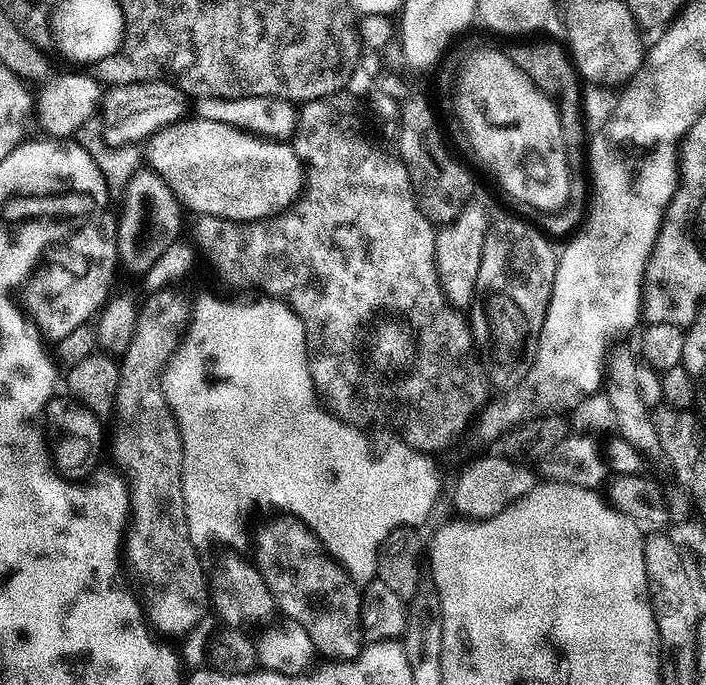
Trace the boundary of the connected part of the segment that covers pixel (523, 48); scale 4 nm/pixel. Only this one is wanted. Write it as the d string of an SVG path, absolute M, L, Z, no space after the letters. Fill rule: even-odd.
M536 40L533 44L528 42L516 42L510 48L512 61L521 68L529 78L539 86L547 96L552 99L552 104L558 110L562 130L564 131L564 141L568 147L568 170L571 173L572 185L568 200L559 210L545 215L542 228L549 237L567 237L575 233L583 224L586 215L586 201L590 196L590 180L586 172L586 132L584 136L584 100L580 97L581 77L578 75L576 66L569 55L565 60L560 60L560 52L565 48L561 41L556 40Z

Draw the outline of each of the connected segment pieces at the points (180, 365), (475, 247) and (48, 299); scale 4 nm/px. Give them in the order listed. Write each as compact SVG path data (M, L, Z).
M204 292L201 296L196 296L193 300L190 300L190 311L188 313L188 322L181 335L180 344L176 348L176 352L173 353L172 357L168 360L168 365L164 367L164 377L162 378L162 390L166 394L166 402L170 406L170 410L174 414L176 419L176 425L180 431L180 437L182 438L182 454L184 455L184 461L182 462L182 494L183 494L183 504L184 509L186 510L187 516L187 528L190 530L191 542L197 546L203 546L211 537L216 538L222 542L226 542L232 546L232 548L238 548L236 546L240 545L245 536L246 536L246 516L259 505L270 506L272 508L278 507L279 511L286 512L288 511L291 515L301 519L307 524L308 528L311 529L313 533L321 540L324 544L324 548L327 549L329 553L334 557L335 560L339 561L343 565L344 569L348 572L349 576L357 582L367 582L369 580L377 579L376 567L380 561L380 547L386 542L386 538L394 530L399 528L414 528L420 525L423 525L423 520L431 514L432 511L436 508L436 499L440 496L440 476L436 473L436 466L431 461L433 460L429 453L427 452L416 452L410 447L409 444L401 443L400 447L400 460L375 460L372 457L372 448L368 445L368 440L363 431L359 428L355 428L352 424L347 424L342 422L337 418L337 416L332 415L323 404L318 402L318 397L316 394L316 387L312 381L312 372L308 369L308 339L304 333L304 324L292 313L291 308L288 307L287 303L280 301L275 298L256 298L253 304L234 304L230 300L219 300L216 296L211 296L210 293Z
M477 202L467 205L465 209L451 220L448 224L443 225L436 233L434 242L434 258L436 259L436 273L438 282L442 286L445 298L449 304L457 310L468 310L472 307L472 299L476 297L476 283L478 282L478 266L482 266L482 246L486 242L486 234L490 227L490 219L484 213L484 208Z
M80 228L61 250L60 260L43 264L22 285L22 308L45 341L57 342L70 334L70 330L78 330L78 326L89 323L109 299L112 279L118 273L113 233L100 228Z

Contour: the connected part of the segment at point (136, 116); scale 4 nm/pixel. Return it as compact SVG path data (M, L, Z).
M143 80L137 84L114 84L103 93L102 119L104 137L110 146L139 145L160 128L185 119L189 97L168 80Z

